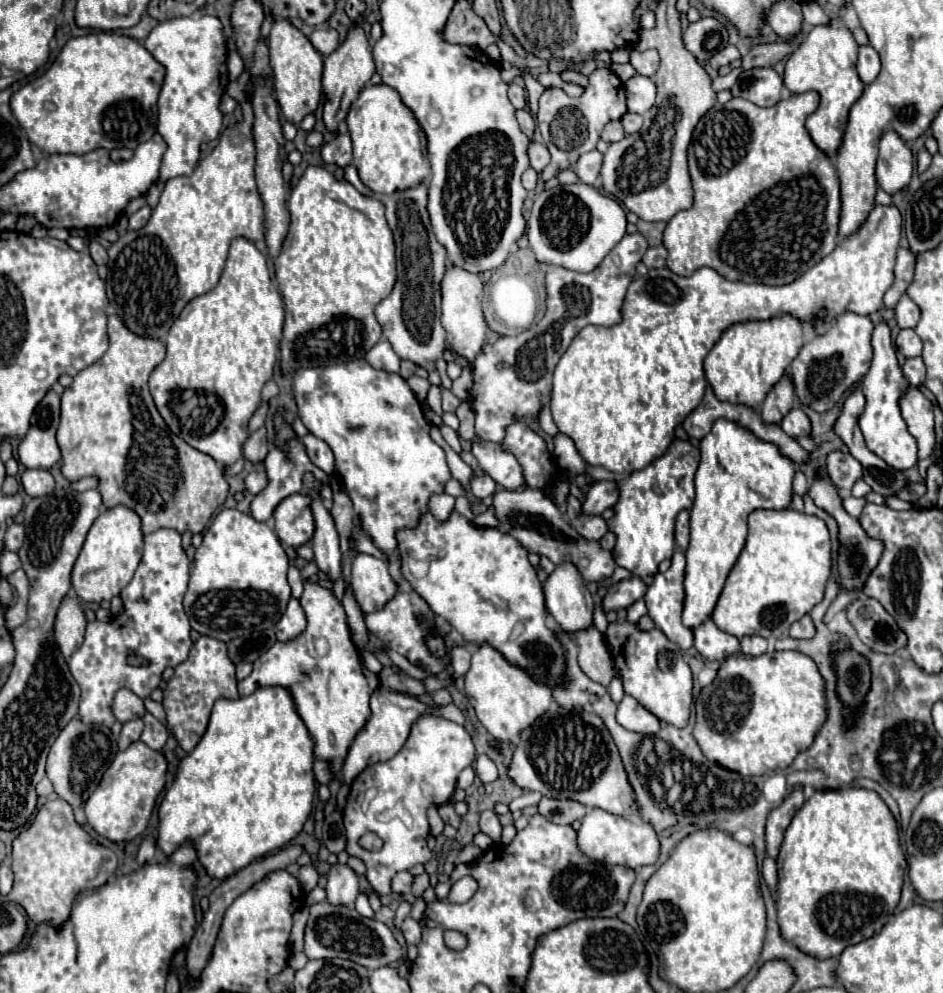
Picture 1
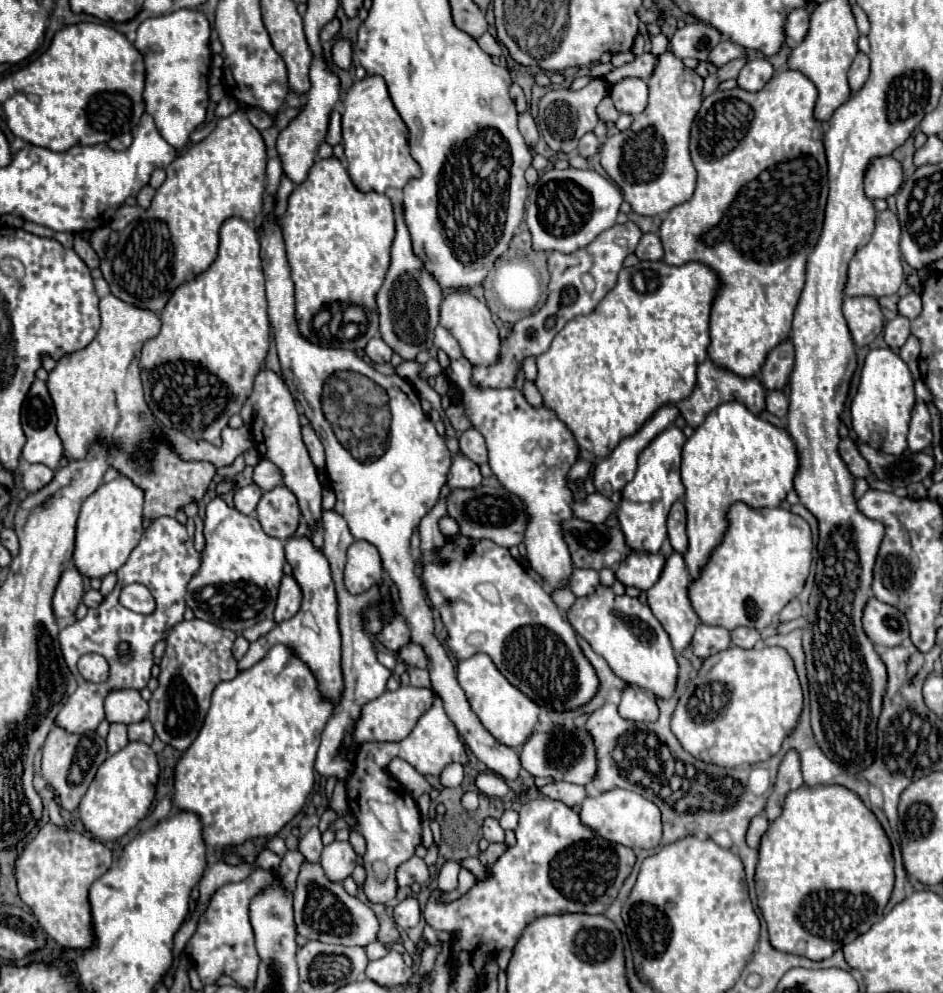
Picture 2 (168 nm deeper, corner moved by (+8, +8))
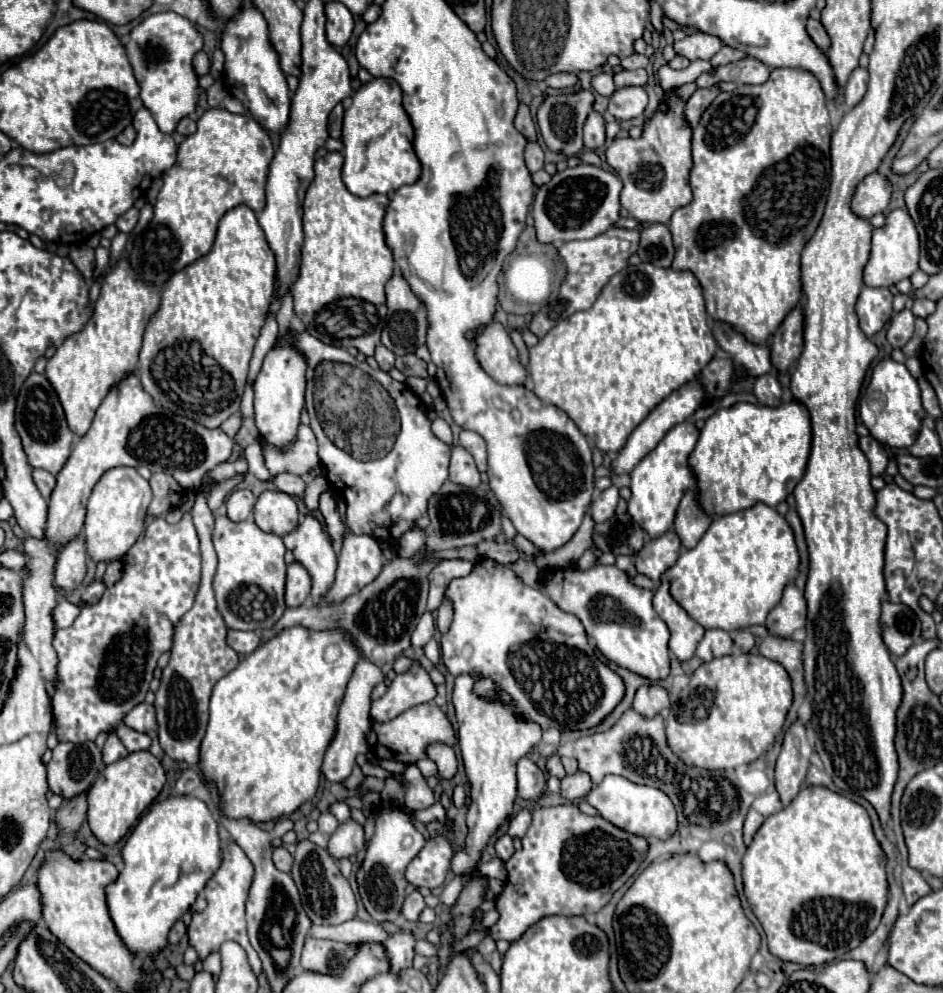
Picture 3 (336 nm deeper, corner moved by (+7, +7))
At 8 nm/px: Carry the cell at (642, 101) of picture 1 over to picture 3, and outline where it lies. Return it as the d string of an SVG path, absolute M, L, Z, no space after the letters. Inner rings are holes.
M626 86L626 88L618 88L610 96L608 112L616 120L632 120L632 118L638 118L644 114L646 104L648 104L648 94L644 88Z

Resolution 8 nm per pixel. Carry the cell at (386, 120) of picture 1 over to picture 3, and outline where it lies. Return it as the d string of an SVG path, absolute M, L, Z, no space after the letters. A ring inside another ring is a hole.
M374 78L364 84L344 112L344 168L342 180L356 196L388 194L420 178L420 160L412 148L412 124L402 108L402 90L392 78Z

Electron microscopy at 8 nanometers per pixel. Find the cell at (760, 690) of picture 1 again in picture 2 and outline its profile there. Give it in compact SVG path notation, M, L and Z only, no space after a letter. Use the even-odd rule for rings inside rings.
M779 647L719 651L705 659L691 683L687 703L677 705L673 713L673 733L693 757L727 769L777 755L803 709L803 689L795 665L791 655Z

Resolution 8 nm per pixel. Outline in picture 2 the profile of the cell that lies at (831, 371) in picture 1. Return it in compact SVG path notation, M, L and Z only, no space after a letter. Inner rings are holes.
M845 297L843 315L855 347L869 345L883 329L883 313L875 297Z

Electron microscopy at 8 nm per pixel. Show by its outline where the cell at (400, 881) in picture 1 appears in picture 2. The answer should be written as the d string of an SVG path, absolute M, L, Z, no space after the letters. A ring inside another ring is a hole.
M411 857L397 869L399 887L407 887L411 883L427 883L427 881L429 881L429 869L419 857Z

